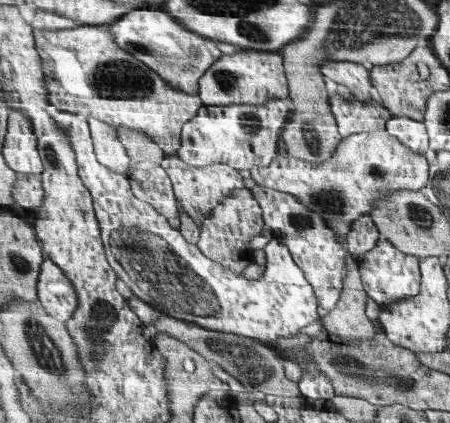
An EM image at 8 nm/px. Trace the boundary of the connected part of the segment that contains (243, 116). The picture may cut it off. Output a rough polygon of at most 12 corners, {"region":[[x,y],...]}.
{"region":[[204,104],[184,124],[184,163],[270,167],[294,110]]}

